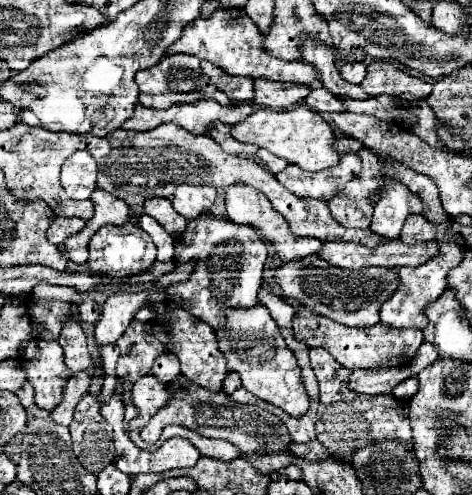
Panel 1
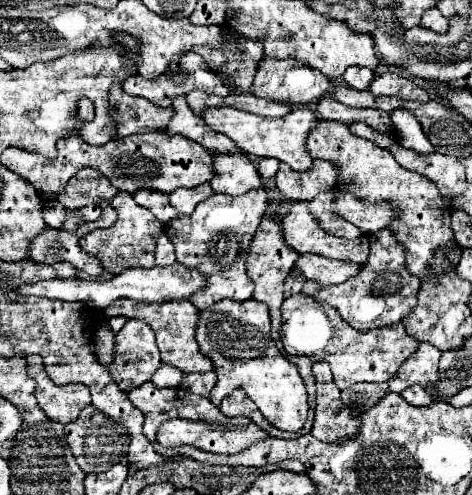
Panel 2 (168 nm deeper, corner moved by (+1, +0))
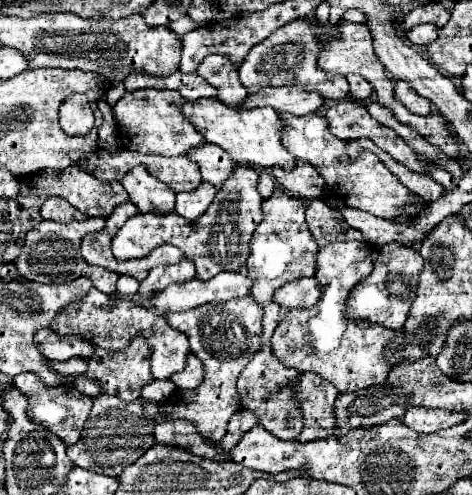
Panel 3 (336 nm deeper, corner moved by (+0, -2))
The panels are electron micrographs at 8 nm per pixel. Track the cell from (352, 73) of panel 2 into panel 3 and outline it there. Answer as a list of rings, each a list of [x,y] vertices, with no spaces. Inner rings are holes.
[[[348,74],[346,76],[348,84],[350,84],[350,96],[354,100],[368,100],[372,96],[372,86],[370,82],[366,82],[360,74]]]

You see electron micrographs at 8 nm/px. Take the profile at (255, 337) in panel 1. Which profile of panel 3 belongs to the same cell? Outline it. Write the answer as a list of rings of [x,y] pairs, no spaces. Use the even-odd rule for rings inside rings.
[[[252,296],[212,302],[186,312],[168,314],[166,320],[174,330],[180,330],[188,336],[192,354],[204,364],[204,380],[194,390],[176,390],[168,402],[164,402],[158,410],[158,416],[164,418],[182,418],[190,420],[198,434],[210,440],[222,440],[226,434],[226,426],[230,416],[240,408],[240,394],[236,390],[236,380],[252,356],[260,350],[262,336],[262,316],[264,308],[254,302]]]

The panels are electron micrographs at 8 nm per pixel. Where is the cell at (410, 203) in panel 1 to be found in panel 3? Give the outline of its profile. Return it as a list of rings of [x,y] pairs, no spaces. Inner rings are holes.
[[[386,244],[386,246],[376,246],[376,250],[372,252],[372,262],[374,262],[372,274],[368,276],[368,280],[360,282],[352,290],[346,310],[354,318],[368,318],[370,322],[382,324],[390,330],[402,330],[410,306],[416,298],[416,284],[424,260],[420,260],[420,254],[412,248],[398,248],[396,244]]]

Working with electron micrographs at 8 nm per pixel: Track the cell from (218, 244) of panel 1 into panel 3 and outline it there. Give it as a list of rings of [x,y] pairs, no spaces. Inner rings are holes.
[[[236,164],[234,172],[218,190],[216,200],[210,204],[204,216],[200,216],[194,222],[188,222],[176,212],[168,212],[168,214],[138,212],[114,236],[112,254],[116,256],[116,260],[138,260],[148,256],[160,244],[172,244],[180,248],[188,260],[194,262],[196,278],[200,280],[210,280],[224,270],[236,272],[246,262],[250,252],[248,242],[252,238],[252,232],[262,220],[262,210],[260,210],[262,198],[256,190],[256,184],[258,184],[258,172],[250,164]]]

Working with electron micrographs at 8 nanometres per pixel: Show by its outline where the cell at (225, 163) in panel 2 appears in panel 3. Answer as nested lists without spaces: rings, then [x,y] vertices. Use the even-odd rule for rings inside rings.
[[[202,144],[192,148],[188,152],[188,158],[198,164],[202,182],[210,182],[216,188],[222,188],[228,174],[234,172],[232,158],[220,146],[214,146],[214,144]]]

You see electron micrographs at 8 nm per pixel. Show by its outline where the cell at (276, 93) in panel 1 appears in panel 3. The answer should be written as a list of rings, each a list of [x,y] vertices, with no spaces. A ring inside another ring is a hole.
[[[292,20],[278,28],[274,34],[270,34],[266,40],[258,42],[248,52],[248,56],[238,68],[240,82],[248,90],[248,94],[254,94],[268,86],[302,86],[316,88],[328,100],[344,100],[348,96],[346,78],[342,74],[326,74],[318,66],[318,54],[324,50],[324,44],[324,40],[316,38],[316,34],[312,32],[312,24],[308,24],[308,20]]]

